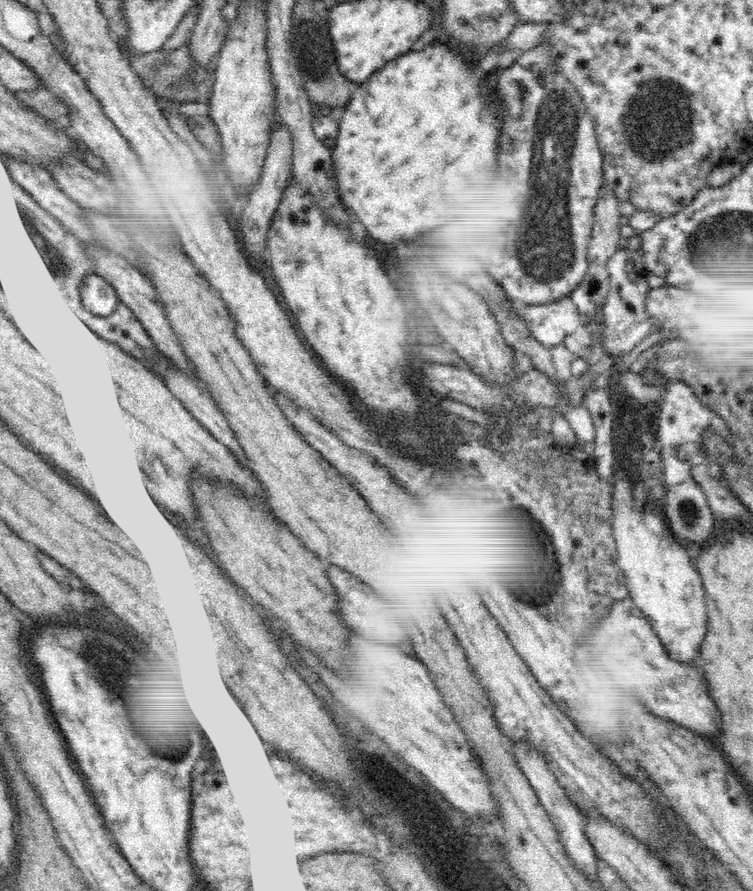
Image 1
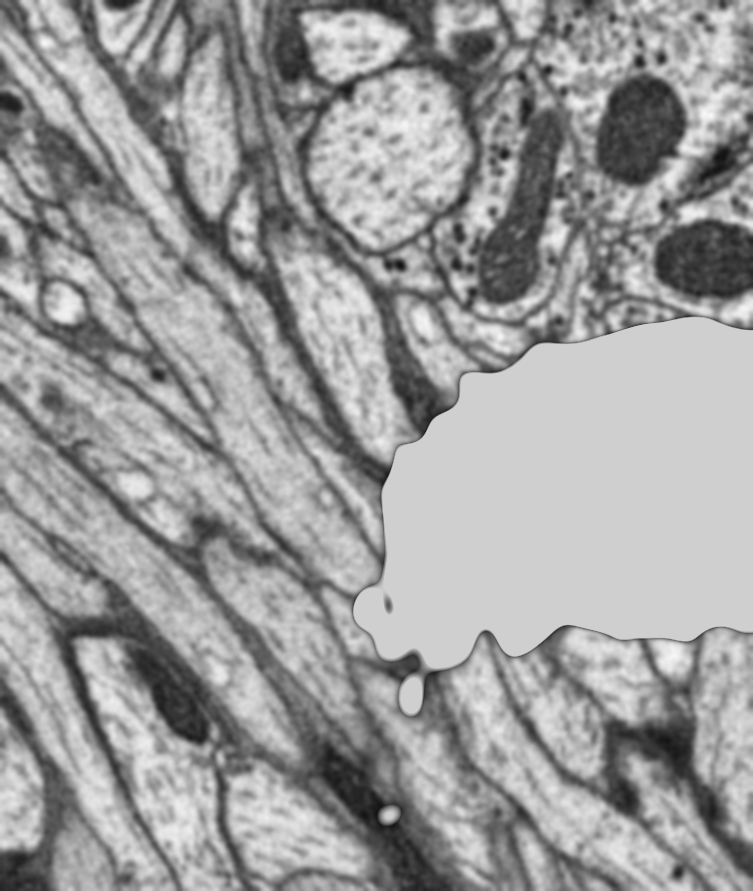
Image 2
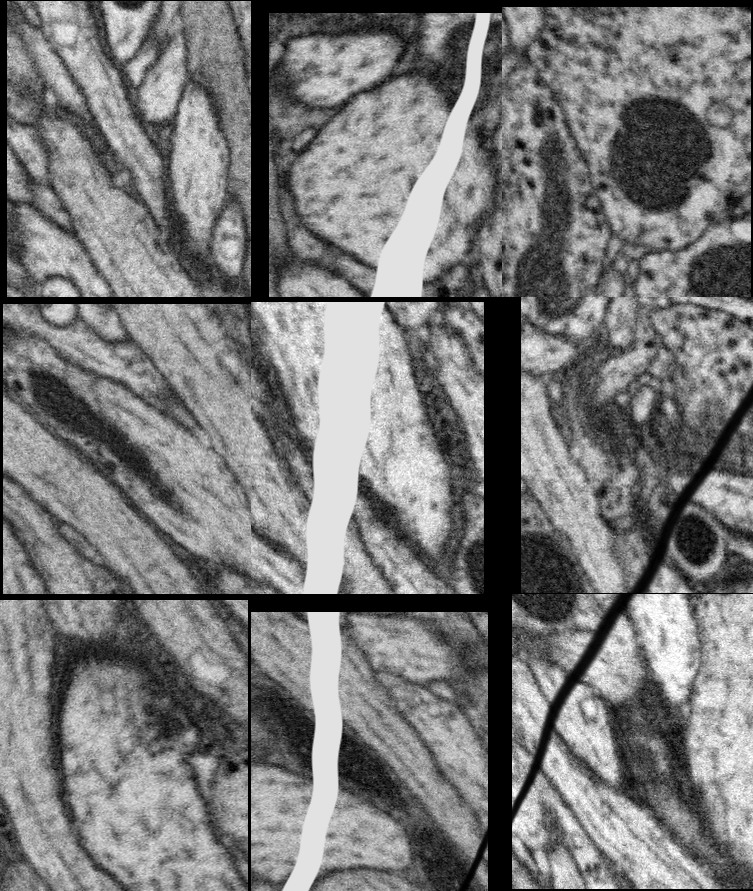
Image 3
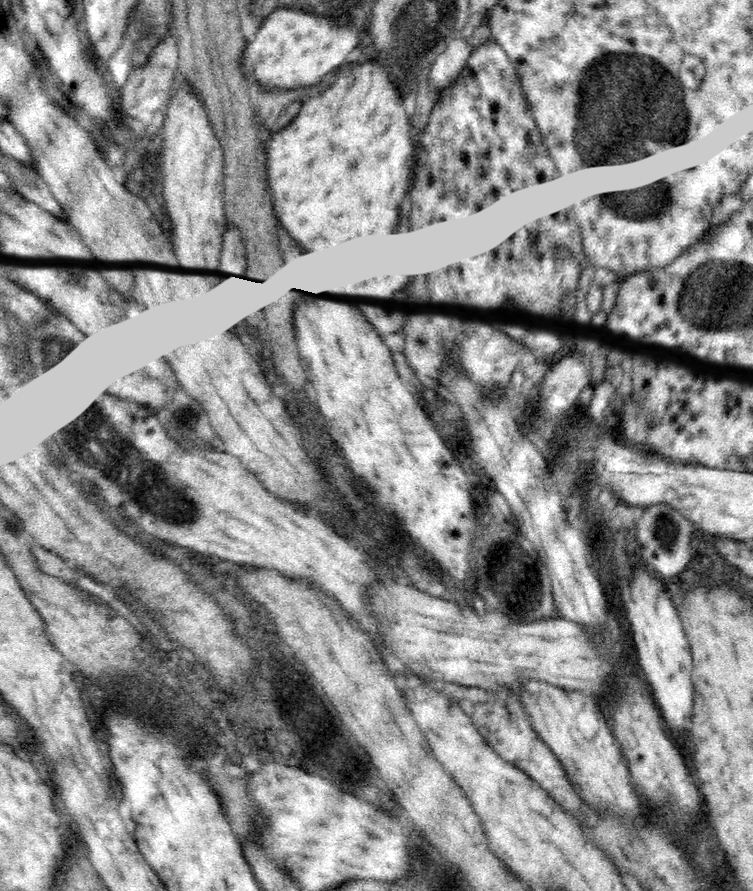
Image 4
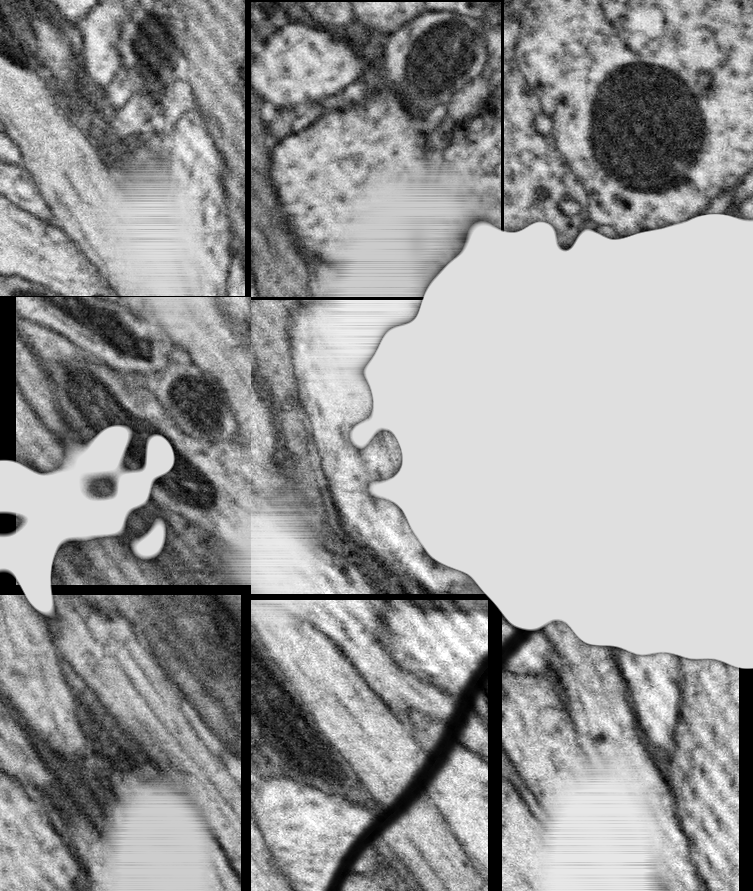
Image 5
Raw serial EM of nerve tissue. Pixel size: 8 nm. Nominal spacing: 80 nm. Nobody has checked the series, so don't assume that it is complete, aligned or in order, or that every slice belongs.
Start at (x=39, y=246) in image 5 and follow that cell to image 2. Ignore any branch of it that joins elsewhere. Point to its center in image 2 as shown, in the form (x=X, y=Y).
(x=107, y=305)

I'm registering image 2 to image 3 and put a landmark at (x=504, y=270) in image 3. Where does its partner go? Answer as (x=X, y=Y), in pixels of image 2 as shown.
(x=467, y=252)

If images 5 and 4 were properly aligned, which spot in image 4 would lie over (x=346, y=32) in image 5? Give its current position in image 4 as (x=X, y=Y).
(x=326, y=16)

